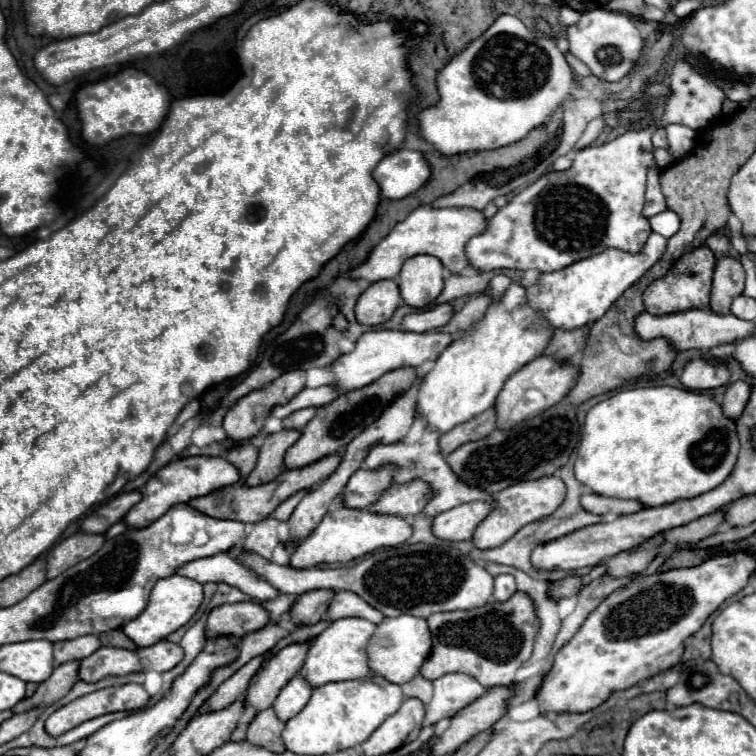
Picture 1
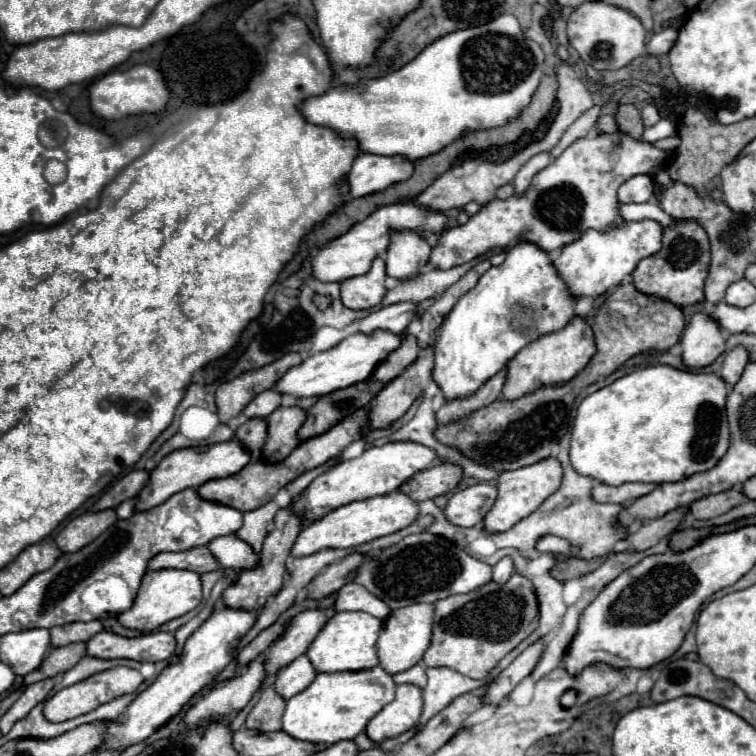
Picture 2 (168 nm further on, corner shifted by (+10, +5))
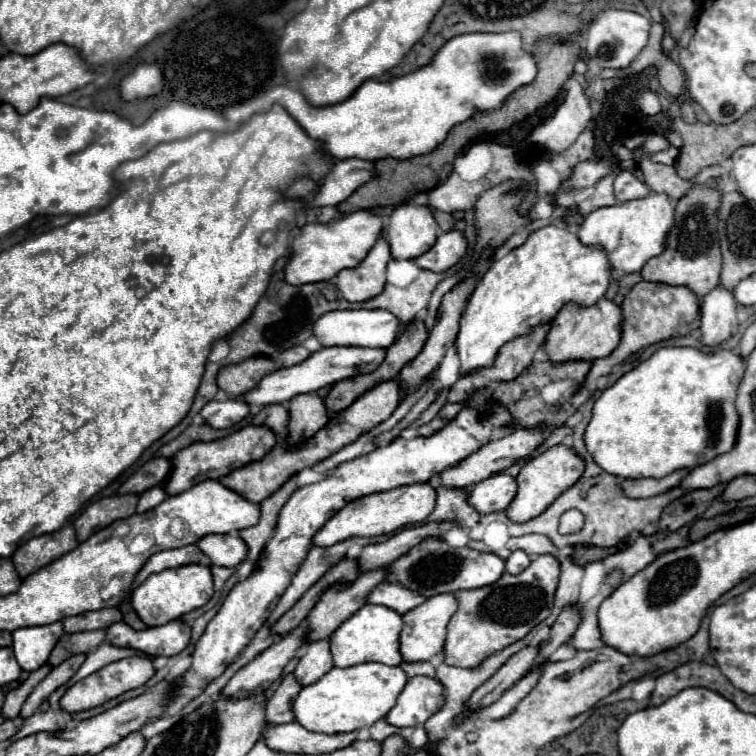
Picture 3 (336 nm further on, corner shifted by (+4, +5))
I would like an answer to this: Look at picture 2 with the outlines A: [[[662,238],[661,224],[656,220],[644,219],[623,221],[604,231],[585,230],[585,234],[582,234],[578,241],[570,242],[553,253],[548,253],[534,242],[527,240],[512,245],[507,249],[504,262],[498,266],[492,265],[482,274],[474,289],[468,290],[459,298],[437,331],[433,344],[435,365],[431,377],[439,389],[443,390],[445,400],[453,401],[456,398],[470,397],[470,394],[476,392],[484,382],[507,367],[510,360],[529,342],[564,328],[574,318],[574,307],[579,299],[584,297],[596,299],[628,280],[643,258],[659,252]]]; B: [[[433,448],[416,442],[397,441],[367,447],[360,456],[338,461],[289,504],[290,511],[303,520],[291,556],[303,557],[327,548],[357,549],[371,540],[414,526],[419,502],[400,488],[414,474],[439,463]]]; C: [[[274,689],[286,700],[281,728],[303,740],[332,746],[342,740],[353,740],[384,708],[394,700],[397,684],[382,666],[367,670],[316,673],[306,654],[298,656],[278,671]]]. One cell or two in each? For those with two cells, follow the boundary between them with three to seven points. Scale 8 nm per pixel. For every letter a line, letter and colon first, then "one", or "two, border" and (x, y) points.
A: two, border (551, 253), (550, 258), (567, 288), (579, 298)
B: two, border (399, 489), (365, 499), (350, 501), (335, 507), (319, 518), (303, 523)
C: two, border (317, 673), (306, 687), (286, 701)

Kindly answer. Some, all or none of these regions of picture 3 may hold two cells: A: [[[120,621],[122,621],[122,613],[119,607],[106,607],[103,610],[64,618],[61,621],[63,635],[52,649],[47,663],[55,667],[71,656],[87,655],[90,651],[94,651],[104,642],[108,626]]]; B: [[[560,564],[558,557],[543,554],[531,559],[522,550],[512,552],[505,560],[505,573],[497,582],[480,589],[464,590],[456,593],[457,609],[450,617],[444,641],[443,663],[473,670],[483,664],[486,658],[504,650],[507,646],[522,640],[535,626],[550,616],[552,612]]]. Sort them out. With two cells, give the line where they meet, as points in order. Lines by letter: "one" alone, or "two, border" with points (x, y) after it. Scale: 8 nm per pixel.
A: two, border (105, 629), (84, 631), (63, 633)
B: two, border (531, 559), (527, 566), (517, 574), (505, 573)

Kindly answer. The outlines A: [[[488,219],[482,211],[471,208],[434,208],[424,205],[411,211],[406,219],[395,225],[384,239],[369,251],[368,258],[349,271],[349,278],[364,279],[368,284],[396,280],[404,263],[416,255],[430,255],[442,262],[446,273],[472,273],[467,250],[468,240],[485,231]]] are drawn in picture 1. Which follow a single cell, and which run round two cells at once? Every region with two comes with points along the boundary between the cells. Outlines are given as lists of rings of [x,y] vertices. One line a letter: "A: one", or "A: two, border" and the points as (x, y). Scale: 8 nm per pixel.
A: one

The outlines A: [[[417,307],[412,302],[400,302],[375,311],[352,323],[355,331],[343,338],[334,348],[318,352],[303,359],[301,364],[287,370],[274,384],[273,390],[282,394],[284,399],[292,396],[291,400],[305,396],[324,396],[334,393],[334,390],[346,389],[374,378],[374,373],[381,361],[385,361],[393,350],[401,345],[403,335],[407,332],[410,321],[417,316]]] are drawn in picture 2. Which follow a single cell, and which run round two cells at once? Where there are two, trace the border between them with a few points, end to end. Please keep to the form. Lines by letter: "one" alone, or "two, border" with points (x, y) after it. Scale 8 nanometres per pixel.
A: two, border (355, 331), (368, 334), (377, 329), (383, 329), (402, 335)

